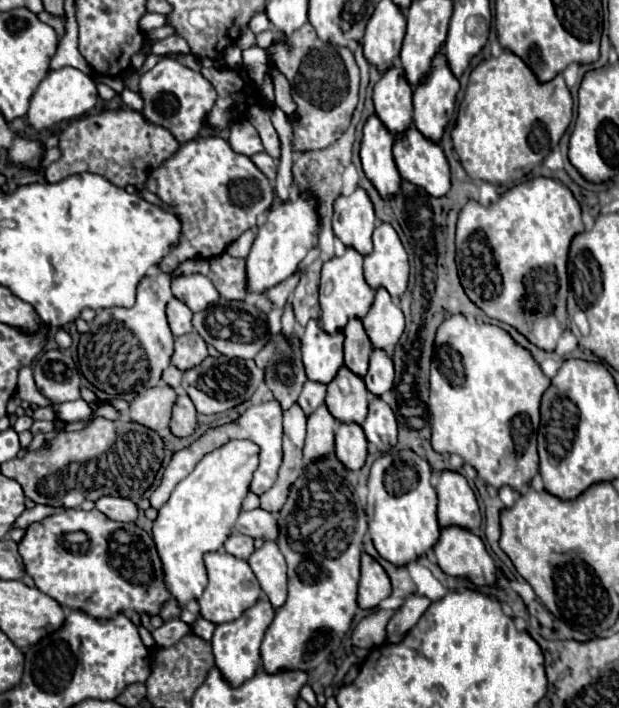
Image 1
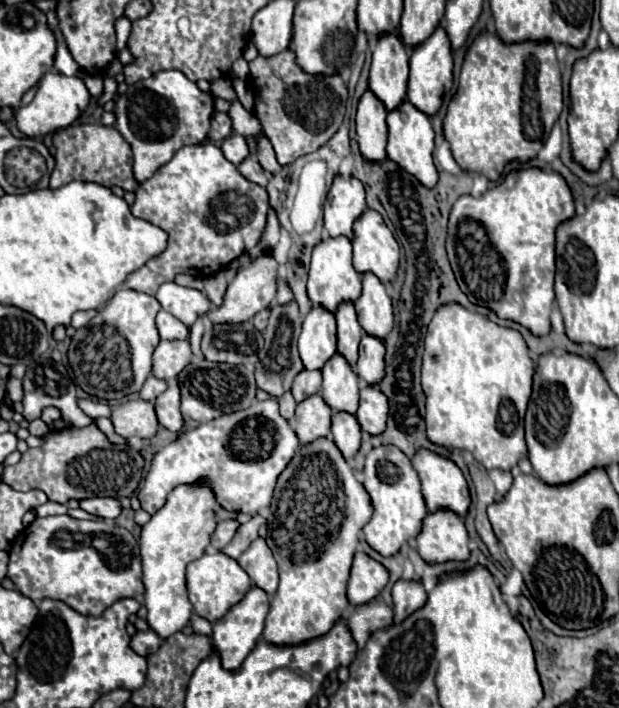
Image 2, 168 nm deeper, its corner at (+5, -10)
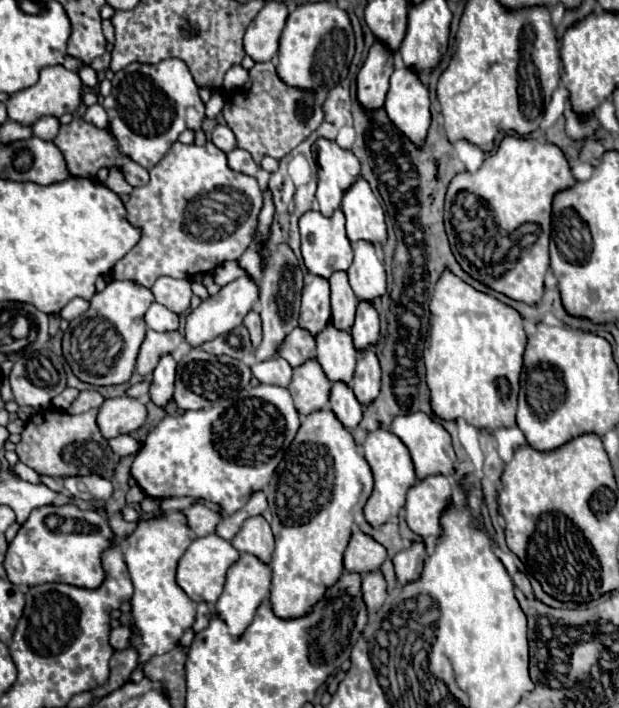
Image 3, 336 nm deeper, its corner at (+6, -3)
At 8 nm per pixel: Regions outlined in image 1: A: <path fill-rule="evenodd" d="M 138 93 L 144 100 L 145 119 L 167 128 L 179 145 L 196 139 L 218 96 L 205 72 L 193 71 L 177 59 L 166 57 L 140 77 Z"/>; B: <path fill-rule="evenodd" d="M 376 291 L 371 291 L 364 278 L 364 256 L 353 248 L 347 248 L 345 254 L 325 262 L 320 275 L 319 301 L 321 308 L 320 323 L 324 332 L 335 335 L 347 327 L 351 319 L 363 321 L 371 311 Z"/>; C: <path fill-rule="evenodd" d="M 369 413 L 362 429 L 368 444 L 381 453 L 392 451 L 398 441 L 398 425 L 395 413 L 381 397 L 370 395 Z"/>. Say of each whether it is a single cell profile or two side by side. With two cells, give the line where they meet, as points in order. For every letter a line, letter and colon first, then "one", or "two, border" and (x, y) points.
A: one
B: one
C: one

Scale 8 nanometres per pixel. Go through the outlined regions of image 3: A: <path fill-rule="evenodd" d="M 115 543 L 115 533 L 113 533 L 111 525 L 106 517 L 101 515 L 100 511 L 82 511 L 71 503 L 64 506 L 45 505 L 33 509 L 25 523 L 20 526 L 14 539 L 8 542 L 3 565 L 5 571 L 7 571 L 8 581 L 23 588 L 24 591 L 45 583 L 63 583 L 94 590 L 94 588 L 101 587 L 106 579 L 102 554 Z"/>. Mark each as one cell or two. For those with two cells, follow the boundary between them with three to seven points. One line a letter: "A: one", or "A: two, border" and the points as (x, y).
A: one

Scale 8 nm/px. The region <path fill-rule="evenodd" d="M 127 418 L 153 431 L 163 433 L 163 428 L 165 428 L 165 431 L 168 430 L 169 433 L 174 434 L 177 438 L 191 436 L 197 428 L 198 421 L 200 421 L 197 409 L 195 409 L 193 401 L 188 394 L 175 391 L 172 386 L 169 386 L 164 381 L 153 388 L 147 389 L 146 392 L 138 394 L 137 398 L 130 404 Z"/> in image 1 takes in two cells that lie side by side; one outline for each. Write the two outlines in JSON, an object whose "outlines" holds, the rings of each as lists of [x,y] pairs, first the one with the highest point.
{"outlines":[[[[164,381],[146,392],[138,394],[130,404],[127,418],[150,428],[150,430],[163,433],[169,430],[172,418],[172,408],[178,400],[179,392]]],[[[179,392],[178,400],[172,408],[172,418],[168,432],[177,438],[191,436],[197,428],[200,417],[193,401],[187,393]]]]}

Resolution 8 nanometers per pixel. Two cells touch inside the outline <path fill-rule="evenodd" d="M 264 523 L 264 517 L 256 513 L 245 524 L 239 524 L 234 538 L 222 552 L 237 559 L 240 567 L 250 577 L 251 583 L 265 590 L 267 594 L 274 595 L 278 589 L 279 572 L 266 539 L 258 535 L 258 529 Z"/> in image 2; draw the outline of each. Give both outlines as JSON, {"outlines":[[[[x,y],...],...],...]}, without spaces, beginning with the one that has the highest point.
{"outlines":[[[[256,513],[245,524],[239,524],[235,530],[234,538],[225,546],[222,552],[230,558],[238,559],[242,555],[242,551],[245,551],[255,538],[258,538],[258,529],[264,523],[266,523],[264,517],[260,513]]],[[[260,536],[255,538],[250,546],[242,551],[237,561],[250,577],[251,583],[265,590],[267,594],[274,595],[278,589],[279,572],[266,539]]]]}

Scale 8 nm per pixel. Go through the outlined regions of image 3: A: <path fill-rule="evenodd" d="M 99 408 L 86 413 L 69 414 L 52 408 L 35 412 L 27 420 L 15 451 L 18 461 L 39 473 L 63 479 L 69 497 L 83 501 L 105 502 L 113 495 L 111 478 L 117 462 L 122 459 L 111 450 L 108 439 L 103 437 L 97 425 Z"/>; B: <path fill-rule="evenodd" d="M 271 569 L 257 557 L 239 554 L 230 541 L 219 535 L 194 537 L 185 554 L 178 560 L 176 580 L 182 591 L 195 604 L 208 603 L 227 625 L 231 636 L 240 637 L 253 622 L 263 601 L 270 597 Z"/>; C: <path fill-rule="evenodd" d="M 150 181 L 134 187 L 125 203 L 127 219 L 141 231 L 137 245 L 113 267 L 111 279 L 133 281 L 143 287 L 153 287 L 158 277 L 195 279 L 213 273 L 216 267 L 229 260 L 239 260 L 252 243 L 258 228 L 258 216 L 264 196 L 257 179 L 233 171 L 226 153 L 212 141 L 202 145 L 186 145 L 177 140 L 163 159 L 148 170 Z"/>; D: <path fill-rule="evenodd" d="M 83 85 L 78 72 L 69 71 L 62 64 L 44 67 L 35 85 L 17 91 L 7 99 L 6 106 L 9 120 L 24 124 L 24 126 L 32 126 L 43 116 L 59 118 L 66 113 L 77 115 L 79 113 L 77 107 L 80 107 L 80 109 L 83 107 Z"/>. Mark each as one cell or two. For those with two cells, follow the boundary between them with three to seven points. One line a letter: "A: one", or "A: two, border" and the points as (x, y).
A: two, border (63, 479), (67, 475), (98, 474), (110, 480)
B: two, border (240, 554), (237, 560), (225, 572), (224, 586), (213, 606)
C: one
D: one

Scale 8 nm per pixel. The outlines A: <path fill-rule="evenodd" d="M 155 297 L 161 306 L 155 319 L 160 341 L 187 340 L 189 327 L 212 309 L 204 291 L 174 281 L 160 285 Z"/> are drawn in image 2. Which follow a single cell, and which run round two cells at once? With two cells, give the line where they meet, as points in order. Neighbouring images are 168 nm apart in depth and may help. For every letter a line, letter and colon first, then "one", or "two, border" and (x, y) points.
A: two, border (161, 309), (169, 311), (185, 325), (189, 326)

